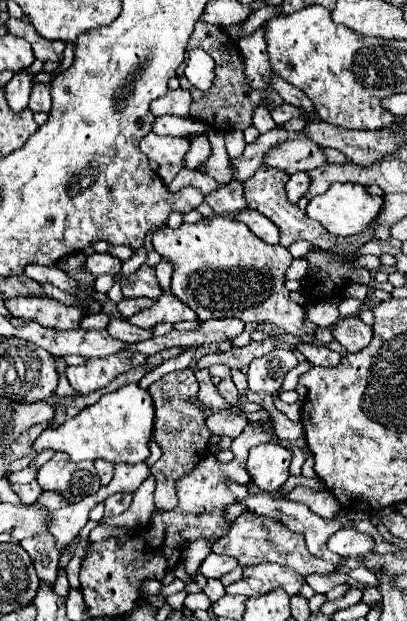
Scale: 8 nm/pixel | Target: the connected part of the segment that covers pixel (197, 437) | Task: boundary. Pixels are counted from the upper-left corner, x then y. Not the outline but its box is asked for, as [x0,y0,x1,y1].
[149,367,211,509]

